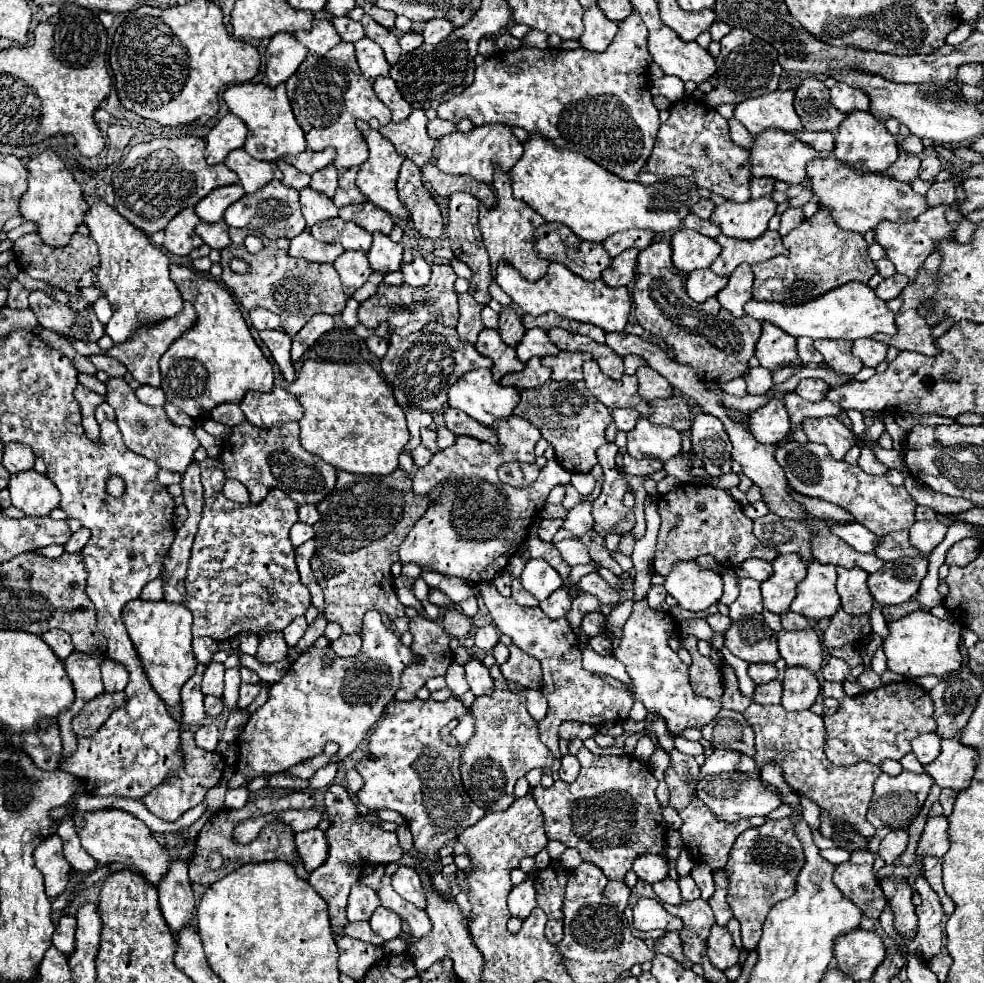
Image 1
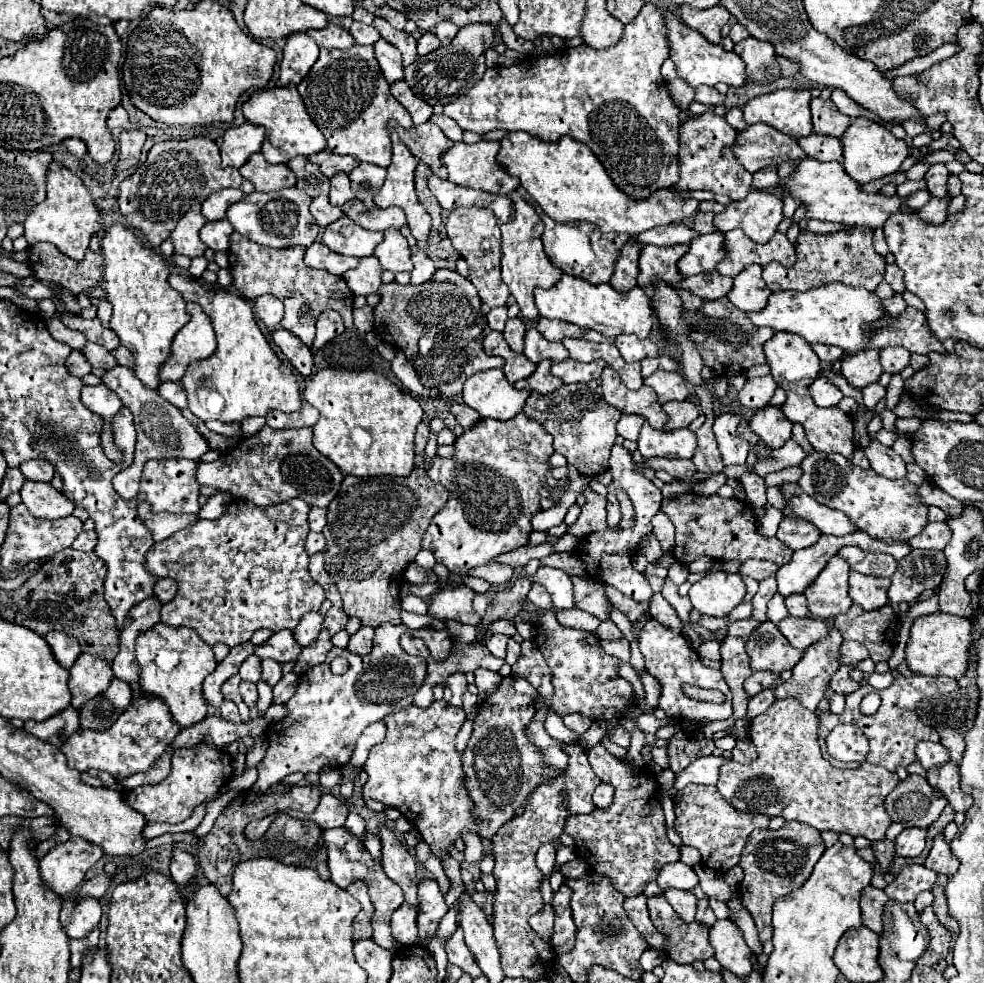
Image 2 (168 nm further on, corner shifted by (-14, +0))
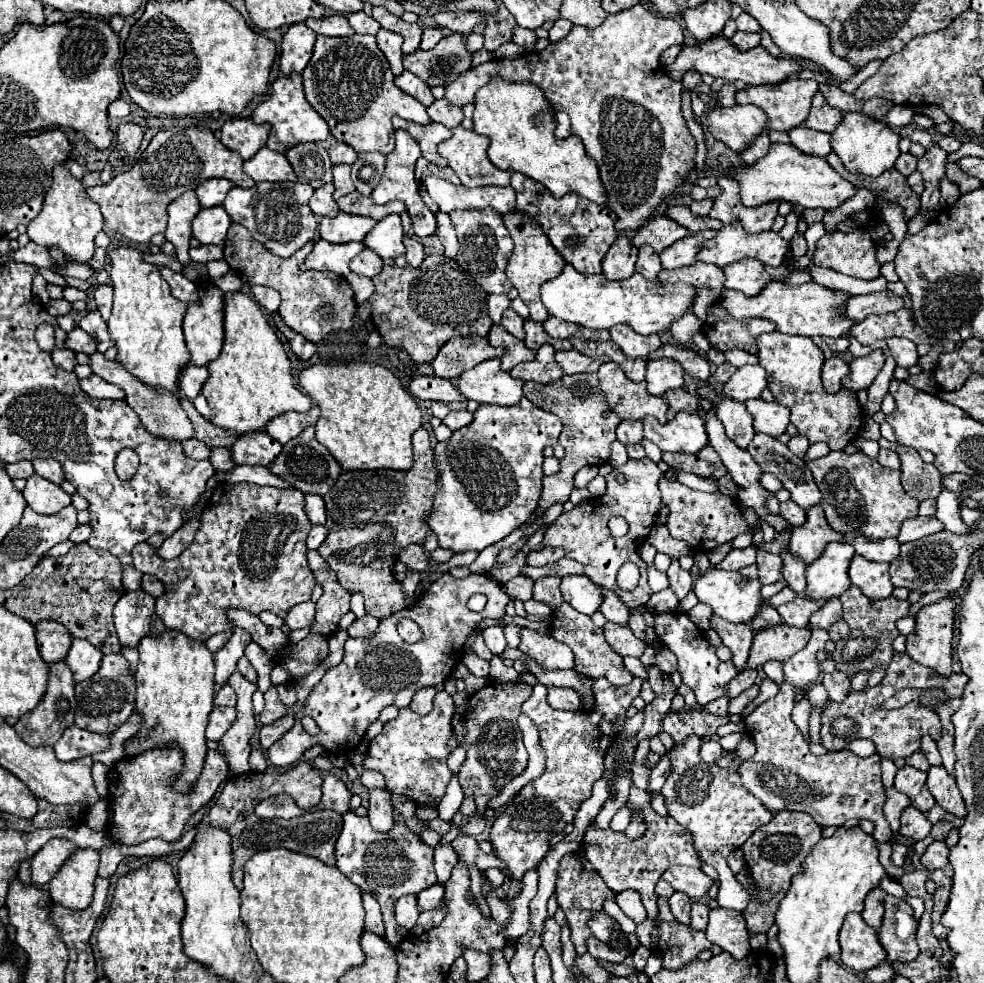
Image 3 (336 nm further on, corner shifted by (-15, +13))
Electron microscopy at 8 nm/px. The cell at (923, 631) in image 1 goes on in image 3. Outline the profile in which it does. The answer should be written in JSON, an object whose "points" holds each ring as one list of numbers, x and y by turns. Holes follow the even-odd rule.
{"points":[[943,598,939,602,923,606,915,620,915,632,907,636,907,650,905,650,905,654,911,660,915,660,927,668,933,668,939,676,945,676,945,678,951,676,951,672,953,672,951,670,951,652,953,652,951,640,953,640,953,620,955,620,953,608,955,608,955,604,951,598]]}

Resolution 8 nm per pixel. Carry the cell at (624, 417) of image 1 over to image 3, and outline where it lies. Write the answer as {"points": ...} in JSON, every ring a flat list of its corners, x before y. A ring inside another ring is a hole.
{"points":[[623,420,617,426,617,440,621,444,637,444,643,440,643,424,637,420]]}

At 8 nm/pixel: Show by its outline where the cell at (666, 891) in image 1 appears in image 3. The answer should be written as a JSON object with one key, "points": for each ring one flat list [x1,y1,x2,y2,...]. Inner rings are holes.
{"points":[[675,892,675,894,669,898,669,906,671,906,671,912,673,912,675,920,679,920,679,924,689,924,691,900,689,900,687,894]]}

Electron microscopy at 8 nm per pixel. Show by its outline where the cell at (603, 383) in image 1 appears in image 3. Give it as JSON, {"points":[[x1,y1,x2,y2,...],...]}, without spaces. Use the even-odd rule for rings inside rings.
{"points":[[605,362,597,374,609,408,621,420,643,420,645,416,655,416,661,424,667,422,667,400,649,394,645,382,631,382,619,364]]}

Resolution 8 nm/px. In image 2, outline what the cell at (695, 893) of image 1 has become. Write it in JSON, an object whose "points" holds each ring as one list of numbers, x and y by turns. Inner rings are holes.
{"points":[[704,897,704,899,700,899,700,901,698,901,696,921,700,921,700,923,704,923,704,925,708,925,708,927,712,927,712,925,714,925,714,921,716,921,716,915,714,915,714,911,710,909,710,903,708,903,708,901,710,901,708,897]]}

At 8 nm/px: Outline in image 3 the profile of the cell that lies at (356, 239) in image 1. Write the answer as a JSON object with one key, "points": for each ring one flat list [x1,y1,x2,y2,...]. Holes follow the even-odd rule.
{"points":[[339,212,335,218,321,218,319,234,331,244,345,244,351,240,363,240,377,222,363,216]]}

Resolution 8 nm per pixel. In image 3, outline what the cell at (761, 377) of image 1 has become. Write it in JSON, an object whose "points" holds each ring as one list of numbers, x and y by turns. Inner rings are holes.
{"points":[[759,364,737,368,735,374,731,376,729,384,723,386,723,394,737,402,747,402,751,398,759,398,763,388,767,386,765,376,767,376,767,372]]}

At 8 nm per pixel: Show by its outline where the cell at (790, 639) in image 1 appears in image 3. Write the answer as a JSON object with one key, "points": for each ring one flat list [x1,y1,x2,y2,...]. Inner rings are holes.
{"points":[[795,596,795,600,777,606,777,612,785,620,785,624,795,628,807,628,809,618,815,610,819,610,819,602,807,600,805,596]]}

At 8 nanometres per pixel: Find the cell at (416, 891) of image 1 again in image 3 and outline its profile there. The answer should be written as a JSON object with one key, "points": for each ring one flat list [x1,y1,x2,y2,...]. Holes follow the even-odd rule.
{"points":[[435,884,423,892,417,894,419,898,419,910,435,910,435,908,441,908,443,902,445,902,445,890,443,890,443,884]]}

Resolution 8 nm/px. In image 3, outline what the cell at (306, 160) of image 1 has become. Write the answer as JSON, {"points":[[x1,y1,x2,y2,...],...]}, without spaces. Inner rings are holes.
{"points":[[329,136,329,138,323,142,323,146,325,146,325,150,329,152,333,164,353,164,353,162,357,160,357,152,355,152,349,144,343,144,343,142,335,140,333,136]]}

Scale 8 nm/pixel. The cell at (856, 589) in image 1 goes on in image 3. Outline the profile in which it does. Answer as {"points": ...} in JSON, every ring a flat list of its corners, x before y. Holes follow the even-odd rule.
{"points":[[855,554,847,574,849,580,871,600,887,598,893,592,893,584,889,580,889,564,885,562,871,562]]}

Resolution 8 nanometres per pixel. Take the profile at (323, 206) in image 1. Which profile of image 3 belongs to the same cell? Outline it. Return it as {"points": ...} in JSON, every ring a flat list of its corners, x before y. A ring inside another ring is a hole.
{"points":[[325,184,313,192,313,198,309,200,309,208,317,216,337,216,339,206,333,200,333,184]]}

